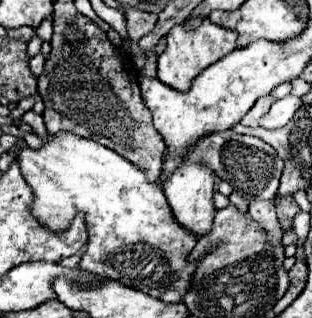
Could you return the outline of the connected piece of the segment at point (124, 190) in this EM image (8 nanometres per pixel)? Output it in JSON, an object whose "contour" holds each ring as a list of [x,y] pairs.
{"contour":[[[60,132],[50,136],[48,142],[40,150],[28,148],[24,142],[16,144],[20,150],[16,154],[24,180],[30,184],[34,192],[32,214],[46,224],[50,230],[66,230],[70,220],[78,214],[86,214],[88,228],[88,248],[84,258],[80,260],[80,268],[92,272],[96,276],[112,278],[124,286],[136,288],[156,300],[164,302],[182,302],[192,284],[192,272],[196,272],[196,262],[190,262],[190,250],[196,246],[198,236],[188,232],[172,214],[172,208],[162,192],[162,186],[156,182],[148,182],[140,168],[132,166],[130,160],[122,158],[114,150],[86,140],[68,132]]]}

